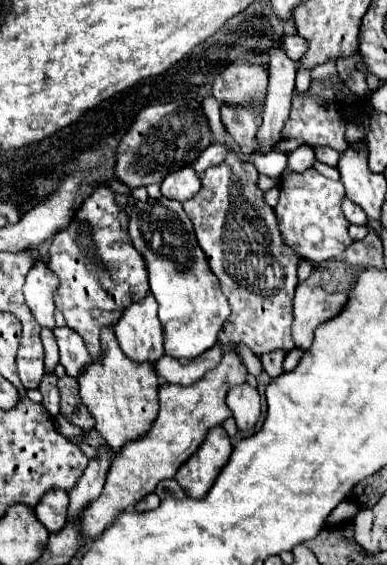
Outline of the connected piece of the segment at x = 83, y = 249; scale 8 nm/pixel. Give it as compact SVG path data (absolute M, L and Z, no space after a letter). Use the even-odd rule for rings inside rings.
M100 185L82 203L72 225L56 233L50 245L48 265L60 279L54 303L64 313L66 325L84 339L92 361L100 357L100 331L114 327L128 305L144 299L150 291L146 261L128 237L128 215L114 203L114 195Z

